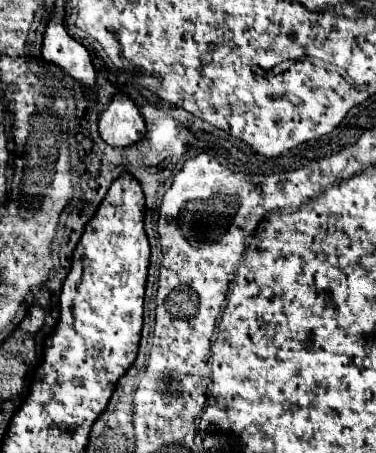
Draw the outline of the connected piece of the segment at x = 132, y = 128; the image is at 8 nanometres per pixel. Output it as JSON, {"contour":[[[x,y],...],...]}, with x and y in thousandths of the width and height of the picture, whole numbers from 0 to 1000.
{"contour":[[[314,208],[287,230],[282,247],[271,252],[261,269],[261,287],[271,309],[298,327],[330,327],[372,313],[388,296],[383,260],[372,256],[362,230],[330,212]]]}

